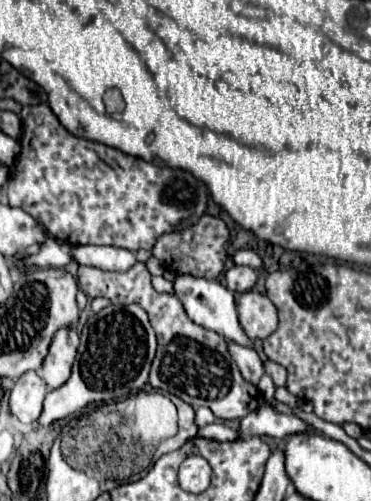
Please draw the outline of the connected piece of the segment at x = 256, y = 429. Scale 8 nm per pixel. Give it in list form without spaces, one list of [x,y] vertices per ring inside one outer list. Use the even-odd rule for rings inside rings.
[[[264,401],[260,409],[248,413],[240,421],[240,439],[252,437],[252,435],[268,435],[284,439],[292,433],[304,433],[308,429],[308,423],[296,417],[294,413],[278,413],[270,401]]]

